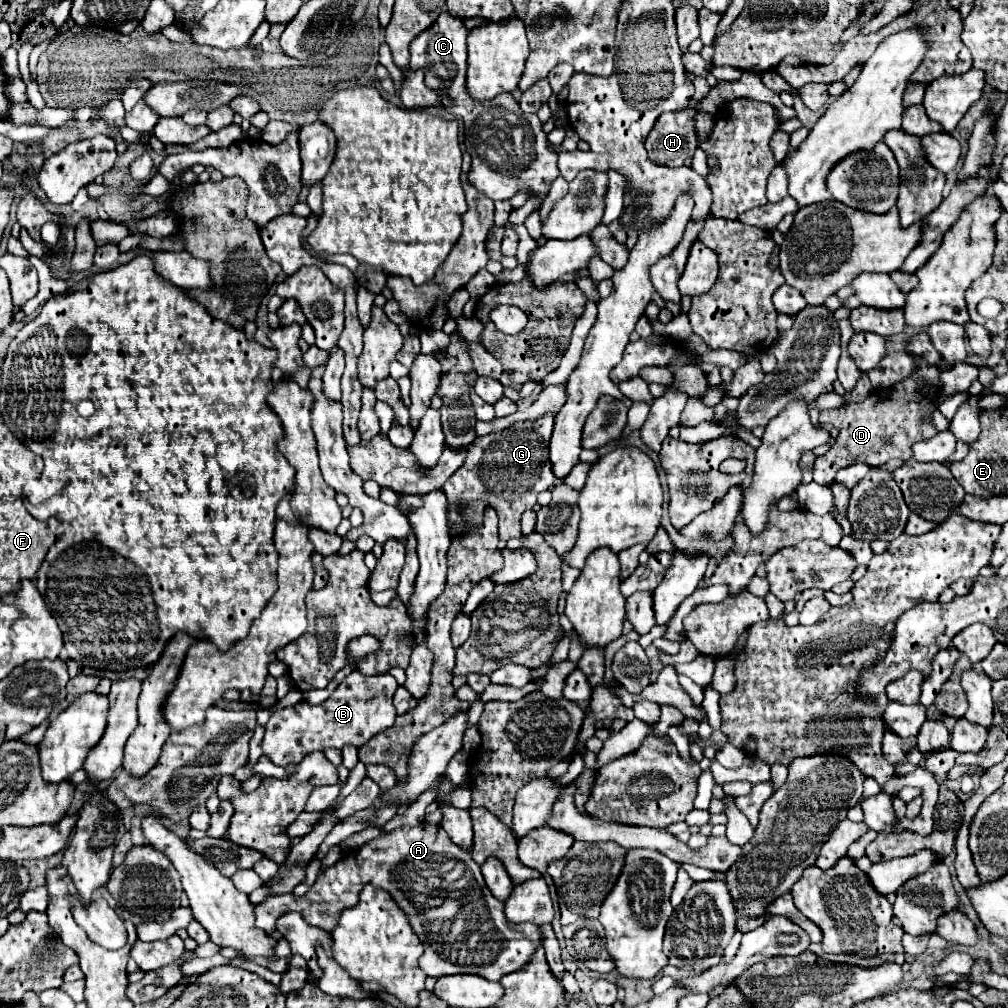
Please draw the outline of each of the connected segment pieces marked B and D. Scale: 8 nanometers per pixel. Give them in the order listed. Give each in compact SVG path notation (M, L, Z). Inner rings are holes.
M351 672L323 704L313 706L309 702L299 702L295 706L273 712L269 724L265 726L265 738L261 744L263 754L269 756L277 766L289 766L299 764L303 756L313 750L341 750L345 744L361 748L373 736L385 732L395 724L397 712L391 702L395 690L397 680L391 674L363 676L361 672Z
M913 356L921 366L913 376L907 380L895 384L889 390L875 390L867 400L859 404L845 404L835 410L823 410L819 416L821 424L831 424L839 430L837 438L831 444L831 450L823 456L817 458L815 468L813 468L813 480L817 484L829 486L833 482L833 476L841 470L847 468L849 464L863 462L867 466L881 466L889 460L907 460L913 456L911 446L921 440L929 440L937 434L937 430L925 420L933 410L939 408L939 392L935 396L923 396L917 390L917 380L925 378L939 388L939 374L941 370L929 364L923 364L919 356ZM885 438L891 438L891 444L885 442Z

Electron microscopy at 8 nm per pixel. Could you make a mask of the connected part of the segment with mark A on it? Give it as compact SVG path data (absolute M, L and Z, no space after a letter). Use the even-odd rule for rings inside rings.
M419 824L413 828L399 828L395 832L383 834L365 846L361 846L355 852L349 852L347 858L341 858L335 866L327 868L323 874L319 874L317 882L309 888L309 892L301 898L295 898L293 894L287 896L269 896L265 902L255 906L255 925L265 932L275 930L275 920L289 910L301 912L303 920L311 926L317 926L325 932L331 932L335 924L339 922L339 916L345 908L351 908L359 900L359 892L365 884L379 886L387 890L393 900L401 906L401 910L407 914L411 920L411 926L419 940L425 946L425 952L419 960L421 970L427 976L441 978L441 976L451 976L451 974L477 974L487 980L499 980L505 974L517 972L525 968L535 950L543 946L543 932L537 924L509 924L505 914L503 914L503 902L499 902L495 896L491 896L489 888L485 886L485 880L481 876L479 864L473 862L469 852L463 852L461 848L455 848L447 832L437 826L437 824Z

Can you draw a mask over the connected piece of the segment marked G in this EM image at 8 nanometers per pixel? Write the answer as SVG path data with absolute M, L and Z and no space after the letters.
M545 412L537 420L517 422L501 432L493 432L475 438L475 444L467 448L465 464L453 472L453 476L443 486L449 500L449 522L461 522L459 504L465 506L473 500L485 500L499 516L499 538L511 540L521 538L521 514L537 504L537 494L549 490L555 482L551 464L547 460L547 444L551 438L553 422L557 412Z

